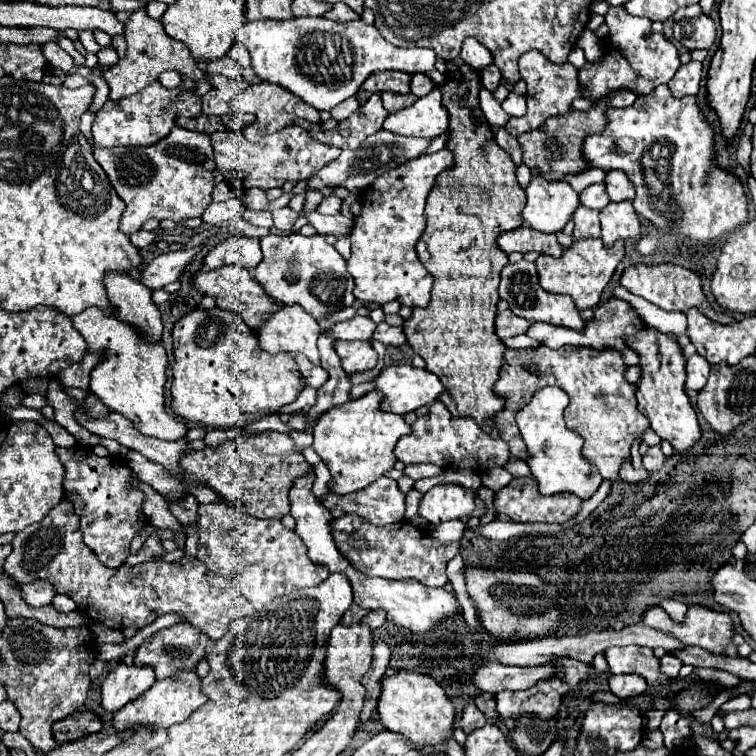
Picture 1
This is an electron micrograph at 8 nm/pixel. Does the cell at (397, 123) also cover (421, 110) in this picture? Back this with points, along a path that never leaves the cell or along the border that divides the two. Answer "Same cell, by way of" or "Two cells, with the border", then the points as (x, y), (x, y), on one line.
Same cell, by way of (423, 120)

